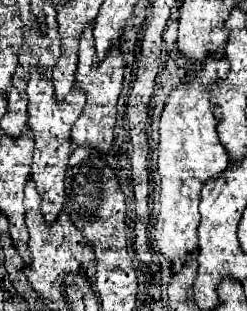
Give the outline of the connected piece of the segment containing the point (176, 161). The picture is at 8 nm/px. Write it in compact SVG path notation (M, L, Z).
M210 57L202 63L202 69L186 83L170 91L162 121L160 121L160 145L158 145L158 173L160 173L160 213L156 221L156 241L160 251L170 259L184 261L188 255L196 257L198 237L196 227L200 223L198 203L200 191L206 179L222 173L228 167L228 153L222 147L216 125L218 119L212 113L208 91L210 79L224 79L228 75L226 57Z

